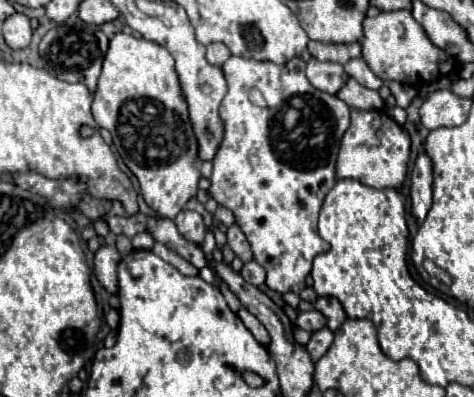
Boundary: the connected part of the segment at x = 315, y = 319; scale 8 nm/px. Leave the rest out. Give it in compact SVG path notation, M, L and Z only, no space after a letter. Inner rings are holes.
M309 309L309 311L301 311L301 313L297 315L295 325L297 325L299 329L305 329L305 331L313 333L313 331L323 329L323 327L327 325L327 319L325 319L317 309Z

